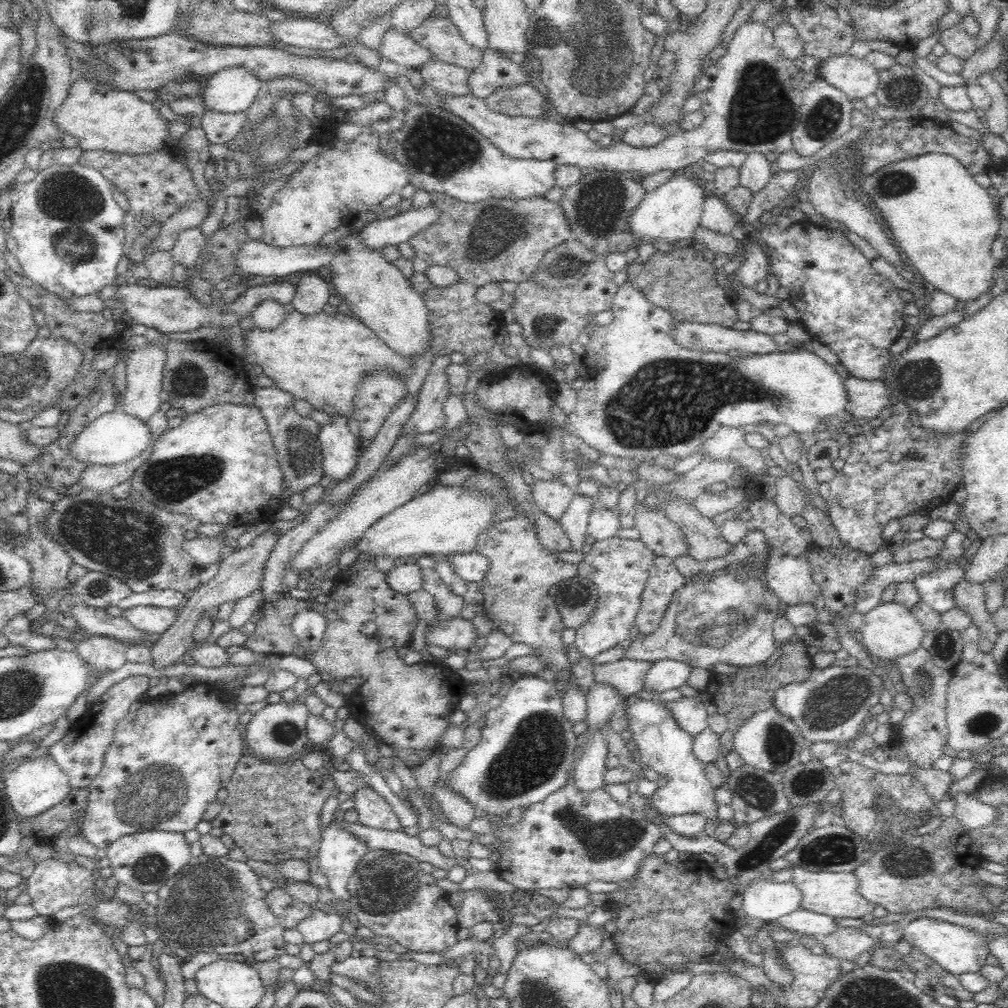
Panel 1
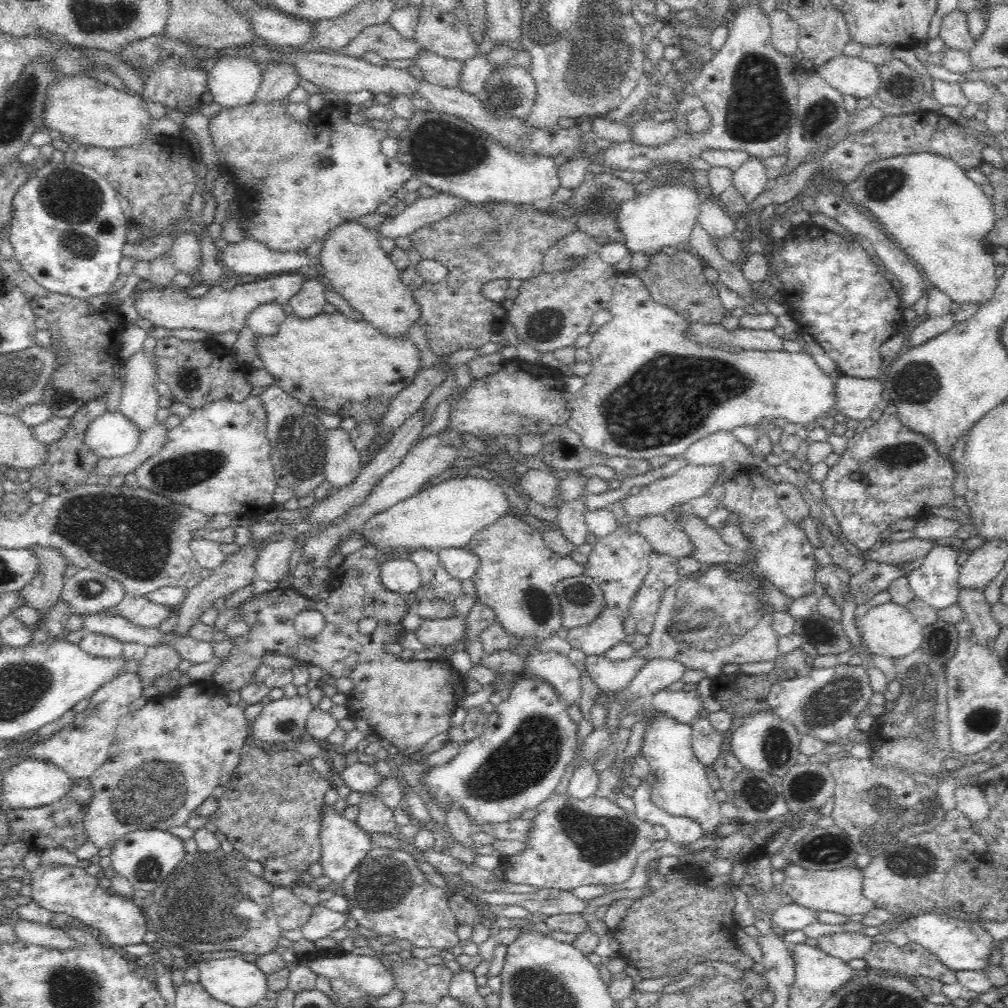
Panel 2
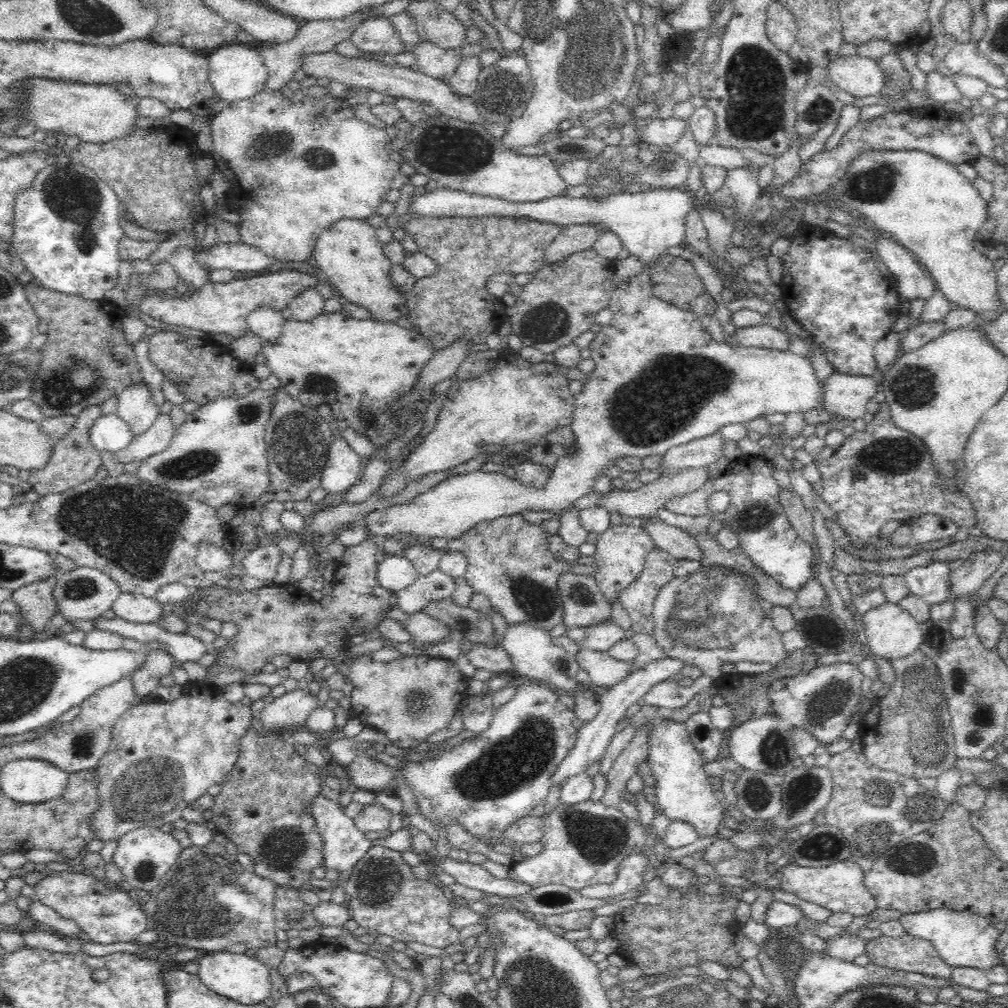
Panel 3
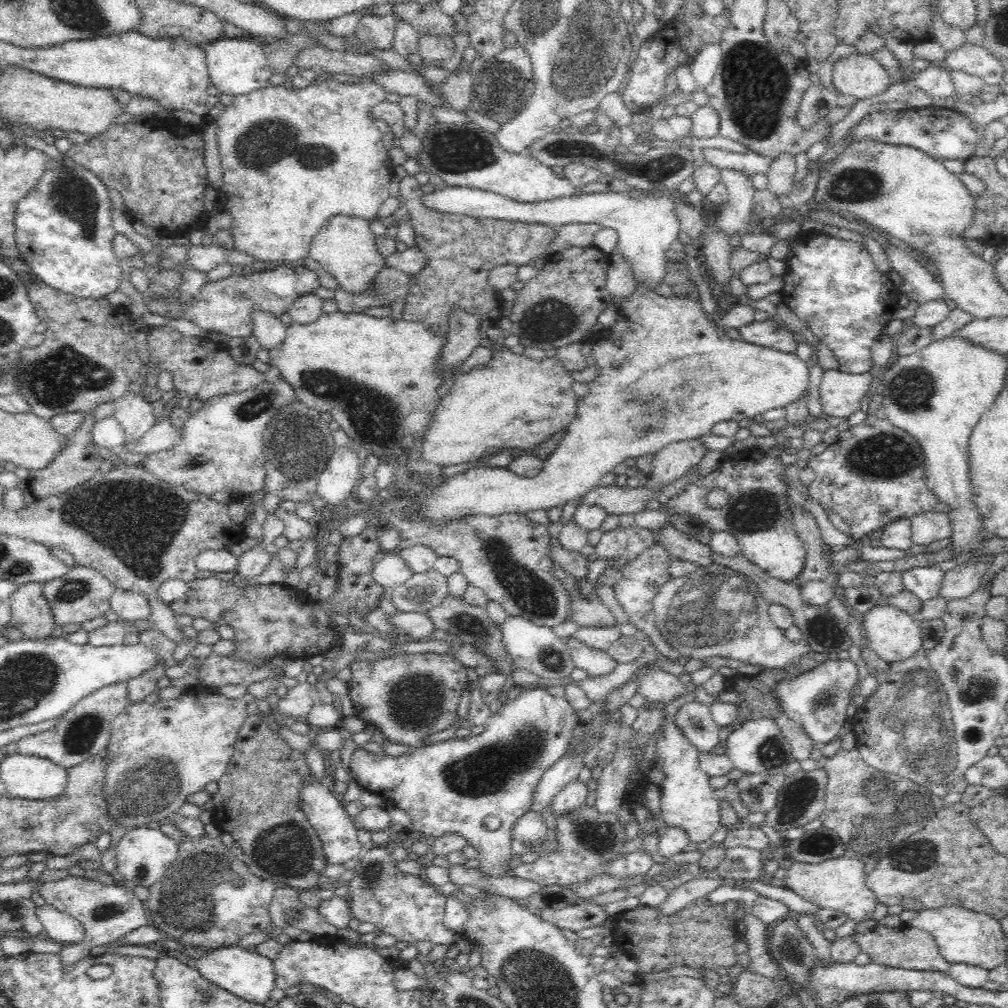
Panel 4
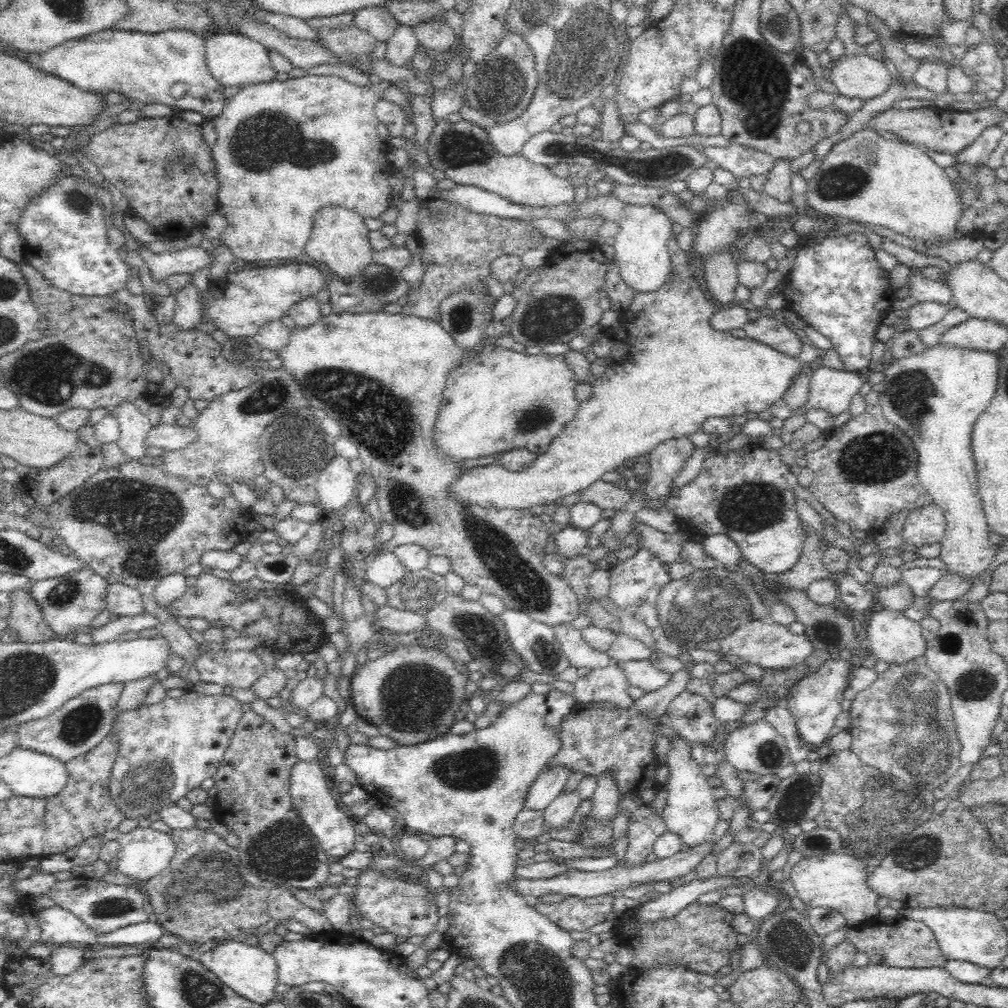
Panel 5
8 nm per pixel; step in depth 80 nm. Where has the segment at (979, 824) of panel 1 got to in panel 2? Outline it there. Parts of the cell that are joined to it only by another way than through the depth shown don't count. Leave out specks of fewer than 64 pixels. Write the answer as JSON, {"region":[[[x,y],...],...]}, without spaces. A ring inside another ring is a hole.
{"region":[[[979,785],[962,786],[955,789],[956,809],[960,810],[967,817],[967,820],[974,827],[987,820],[989,807],[984,798],[983,788]]]}

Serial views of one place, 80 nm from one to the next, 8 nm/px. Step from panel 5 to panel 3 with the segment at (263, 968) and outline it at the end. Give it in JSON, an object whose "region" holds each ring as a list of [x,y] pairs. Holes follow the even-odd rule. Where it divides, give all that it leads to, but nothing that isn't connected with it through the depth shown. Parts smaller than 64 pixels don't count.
{"region":[[[219,951],[212,954],[201,954],[198,960],[198,976],[202,984],[218,996],[224,996],[238,1004],[253,1005],[267,1003],[270,999],[272,986],[268,967],[255,958],[248,958],[244,954],[227,954]]]}

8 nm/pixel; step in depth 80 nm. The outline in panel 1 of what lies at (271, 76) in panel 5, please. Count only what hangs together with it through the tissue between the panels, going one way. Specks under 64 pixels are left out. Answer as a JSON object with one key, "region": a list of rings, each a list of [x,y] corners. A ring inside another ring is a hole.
{"region":[[[234,67],[221,70],[202,86],[200,98],[204,112],[245,113],[259,94],[261,82],[252,72]]]}

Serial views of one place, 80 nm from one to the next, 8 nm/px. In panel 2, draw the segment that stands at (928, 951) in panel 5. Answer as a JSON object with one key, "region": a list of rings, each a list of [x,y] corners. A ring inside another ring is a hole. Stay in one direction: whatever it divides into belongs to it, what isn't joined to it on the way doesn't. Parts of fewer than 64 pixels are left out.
{"region":[[[889,941],[874,943],[863,959],[866,961],[867,967],[874,970],[886,971],[888,973],[903,973],[912,977],[918,975],[928,976],[928,978],[940,980],[942,984],[956,984],[959,982],[957,972],[946,968],[939,962],[937,956],[929,954],[924,948],[914,943],[910,943],[904,948],[897,948]]]}

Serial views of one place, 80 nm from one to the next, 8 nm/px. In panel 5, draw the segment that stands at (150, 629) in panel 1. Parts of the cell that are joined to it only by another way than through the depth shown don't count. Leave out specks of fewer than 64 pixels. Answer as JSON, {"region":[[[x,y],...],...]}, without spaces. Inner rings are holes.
{"region":[[[109,584],[106,602],[107,610],[119,617],[138,616],[145,611],[140,592],[125,584]]]}

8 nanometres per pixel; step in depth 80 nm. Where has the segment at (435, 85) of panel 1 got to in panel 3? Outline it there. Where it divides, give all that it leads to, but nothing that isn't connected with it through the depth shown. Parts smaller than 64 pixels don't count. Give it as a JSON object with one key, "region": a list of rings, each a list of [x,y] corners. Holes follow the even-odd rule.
{"region":[[[418,43],[412,51],[416,54],[417,70],[432,79],[448,84],[462,59],[456,51],[446,51],[432,43]]]}

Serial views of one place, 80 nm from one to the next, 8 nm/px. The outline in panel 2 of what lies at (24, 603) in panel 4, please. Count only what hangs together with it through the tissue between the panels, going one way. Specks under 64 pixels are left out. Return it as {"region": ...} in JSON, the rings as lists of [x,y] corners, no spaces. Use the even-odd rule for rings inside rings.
{"region":[[[34,546],[28,548],[38,559],[38,568],[34,578],[21,590],[21,599],[29,606],[38,608],[39,614],[44,614],[54,606],[61,595],[67,564],[67,558],[51,546]]]}

